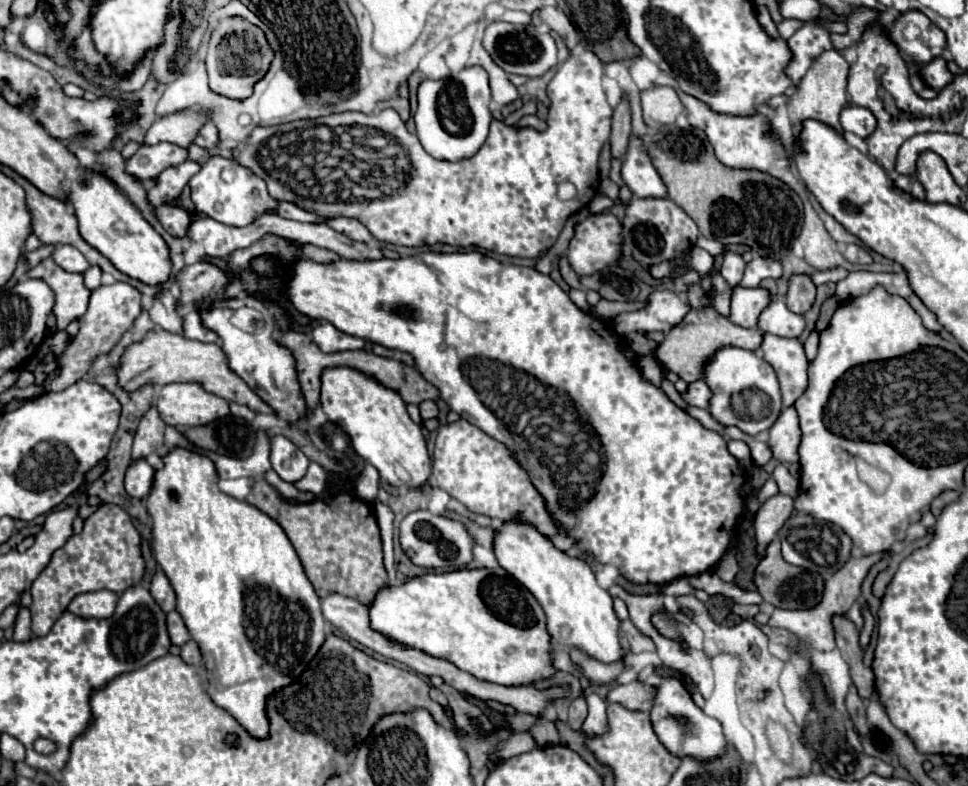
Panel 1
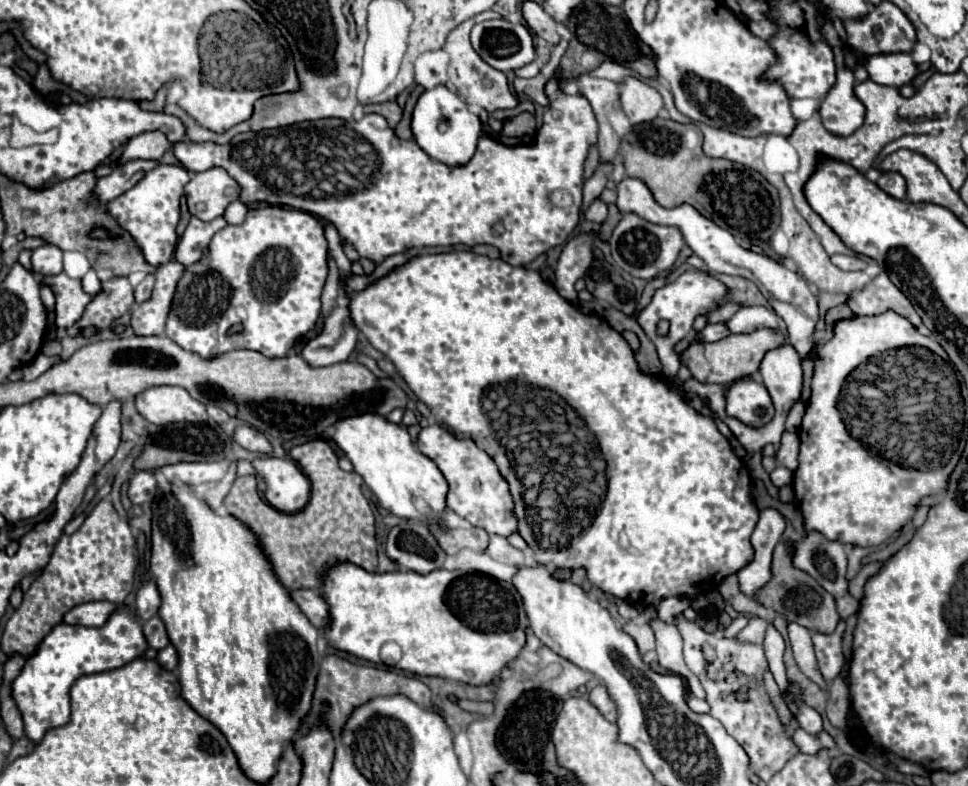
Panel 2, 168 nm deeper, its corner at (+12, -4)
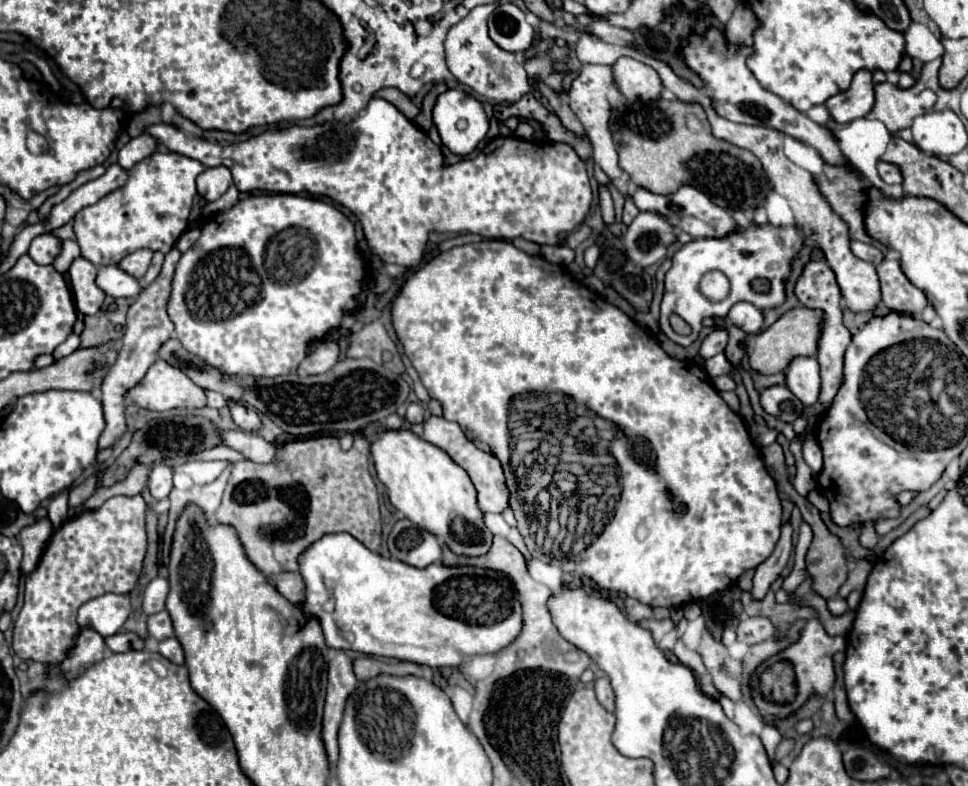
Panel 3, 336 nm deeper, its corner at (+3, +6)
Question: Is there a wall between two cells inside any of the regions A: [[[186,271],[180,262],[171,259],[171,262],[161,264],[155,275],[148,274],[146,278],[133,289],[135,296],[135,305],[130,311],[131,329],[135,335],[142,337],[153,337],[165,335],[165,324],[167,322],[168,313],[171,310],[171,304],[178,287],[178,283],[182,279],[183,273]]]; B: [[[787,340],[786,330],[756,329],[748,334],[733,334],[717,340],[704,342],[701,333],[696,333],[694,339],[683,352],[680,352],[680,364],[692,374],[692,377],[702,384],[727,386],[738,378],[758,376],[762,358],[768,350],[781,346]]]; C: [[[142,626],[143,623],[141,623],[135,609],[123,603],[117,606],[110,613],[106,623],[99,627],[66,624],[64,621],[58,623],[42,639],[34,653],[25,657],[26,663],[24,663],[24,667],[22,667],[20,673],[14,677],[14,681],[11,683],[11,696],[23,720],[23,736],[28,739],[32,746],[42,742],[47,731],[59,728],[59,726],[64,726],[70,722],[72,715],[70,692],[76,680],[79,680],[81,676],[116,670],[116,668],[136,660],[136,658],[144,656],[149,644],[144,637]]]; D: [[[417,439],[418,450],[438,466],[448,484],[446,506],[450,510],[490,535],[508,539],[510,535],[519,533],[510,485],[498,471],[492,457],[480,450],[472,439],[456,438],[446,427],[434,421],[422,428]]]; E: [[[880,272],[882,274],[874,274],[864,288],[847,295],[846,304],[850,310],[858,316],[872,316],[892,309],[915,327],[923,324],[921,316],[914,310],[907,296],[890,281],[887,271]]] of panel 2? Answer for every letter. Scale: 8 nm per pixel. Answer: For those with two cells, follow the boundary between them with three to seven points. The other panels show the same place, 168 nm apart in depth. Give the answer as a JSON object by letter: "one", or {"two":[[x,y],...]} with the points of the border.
{"A":{"two":[[155,275],[153,290],[150,296],[135,305]]},"B":"one","C":"one","D":"one","E":"one"}

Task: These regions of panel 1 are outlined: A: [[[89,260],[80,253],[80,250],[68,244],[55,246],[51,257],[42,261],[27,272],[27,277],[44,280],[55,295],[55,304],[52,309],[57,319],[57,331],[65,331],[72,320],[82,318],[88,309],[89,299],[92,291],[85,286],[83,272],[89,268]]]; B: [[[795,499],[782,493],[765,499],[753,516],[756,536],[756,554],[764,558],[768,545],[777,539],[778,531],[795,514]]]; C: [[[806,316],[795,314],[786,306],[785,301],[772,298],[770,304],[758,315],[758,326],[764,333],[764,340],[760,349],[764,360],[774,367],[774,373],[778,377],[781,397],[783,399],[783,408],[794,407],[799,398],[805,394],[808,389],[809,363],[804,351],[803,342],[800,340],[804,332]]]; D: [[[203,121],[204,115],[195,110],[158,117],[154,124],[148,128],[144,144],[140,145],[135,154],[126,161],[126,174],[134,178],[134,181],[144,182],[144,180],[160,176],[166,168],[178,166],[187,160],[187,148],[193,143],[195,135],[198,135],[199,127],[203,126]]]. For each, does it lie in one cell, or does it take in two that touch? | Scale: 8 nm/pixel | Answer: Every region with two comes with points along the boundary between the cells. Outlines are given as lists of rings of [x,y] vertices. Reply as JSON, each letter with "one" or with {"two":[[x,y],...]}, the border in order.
{"A":{"two":[[51,256],[67,271],[82,273]]},"B":"one","C":{"two":[[764,333],[774,333],[784,337],[797,337],[799,339]]},"D":{"two":[[144,144],[151,145],[160,141],[168,141],[171,144],[179,145],[186,149]]}}

